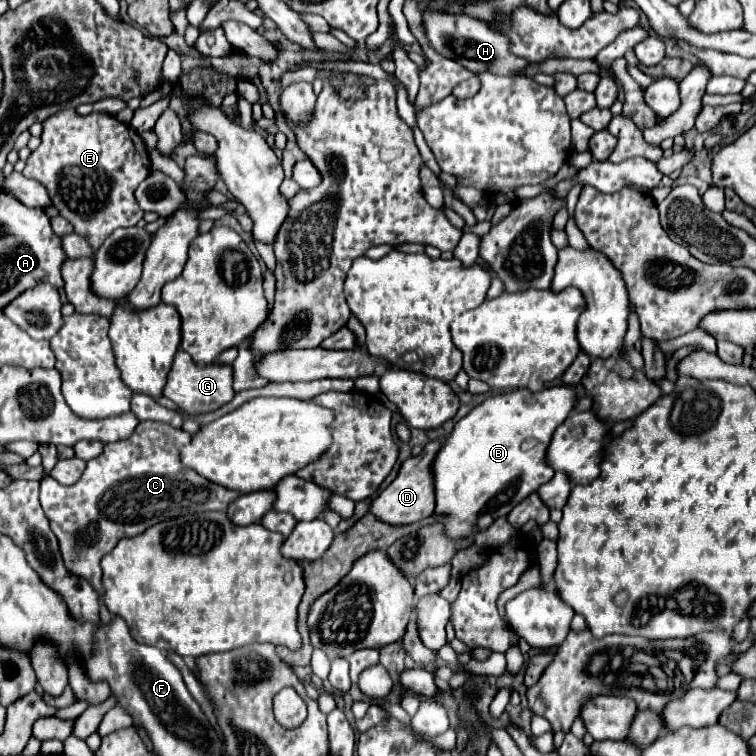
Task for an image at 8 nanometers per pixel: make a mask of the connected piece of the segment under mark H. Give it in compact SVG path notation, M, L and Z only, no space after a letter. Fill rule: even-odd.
M423 12L423 22L427 30L427 38L431 40L433 48L453 58L455 62L463 64L471 72L493 72L497 76L519 76L529 66L529 60L521 56L513 56L509 50L509 38L497 30L493 30L489 24L473 20L467 14L445 14L445 12Z

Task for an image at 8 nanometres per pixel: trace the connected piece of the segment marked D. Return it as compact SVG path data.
M433 440L423 448L419 456L407 458L399 468L397 478L373 500L371 514L375 514L379 520L393 524L393 526L413 524L413 522L419 522L431 516L435 512L435 486L433 486L433 468L431 466L441 446L443 446L443 440Z

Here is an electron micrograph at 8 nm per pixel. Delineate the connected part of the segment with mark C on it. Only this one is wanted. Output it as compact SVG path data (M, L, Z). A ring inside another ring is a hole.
M141 422L133 436L127 440L119 440L113 444L105 444L101 456L87 462L87 468L81 480L73 486L61 486L53 478L41 480L41 506L45 516L51 522L51 530L59 540L61 556L65 568L85 578L101 596L101 558L109 554L121 538L131 538L145 532L149 526L157 522L165 522L189 512L211 512L211 510L227 510L229 502L233 502L239 494L227 490L223 486L211 484L203 476L197 476L193 470L185 468L179 460L179 450L191 440L191 434L185 430L177 430L169 424L161 422Z

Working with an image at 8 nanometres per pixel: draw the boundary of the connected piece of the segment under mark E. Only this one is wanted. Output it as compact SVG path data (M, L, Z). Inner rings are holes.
M69 108L43 122L41 146L27 158L23 174L47 188L59 214L97 250L113 230L135 226L143 218L133 192L149 176L149 164L147 148L133 128L105 112L79 116Z

